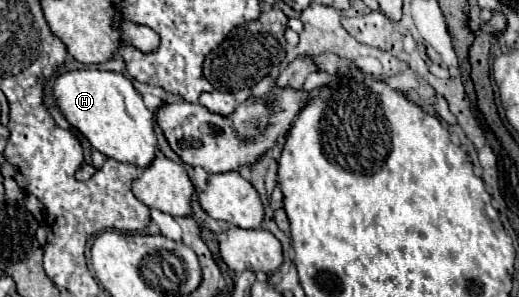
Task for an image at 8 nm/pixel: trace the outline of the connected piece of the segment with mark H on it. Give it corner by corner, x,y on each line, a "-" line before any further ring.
77,69
55,77
53,81
55,107
65,115
69,125
77,129
93,149
123,163
133,163
145,169
157,151
157,139
153,131
153,113
145,107
141,95
131,81
113,71

